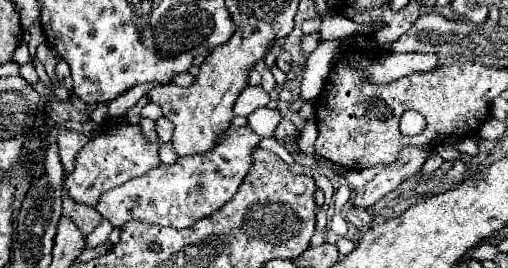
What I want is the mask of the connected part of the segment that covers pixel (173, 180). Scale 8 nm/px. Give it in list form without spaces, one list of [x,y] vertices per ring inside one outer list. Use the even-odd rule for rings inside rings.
[[[248,126],[228,128],[224,144],[220,144],[216,152],[208,152],[208,156],[186,156],[184,160],[178,158],[172,166],[160,164],[160,168],[154,168],[144,176],[132,178],[126,184],[112,188],[112,192],[106,192],[96,208],[114,228],[120,230],[132,220],[172,228],[190,228],[196,220],[212,216],[228,200],[234,198],[240,182],[252,166],[252,150],[258,146],[258,142],[260,136],[254,134]]]

